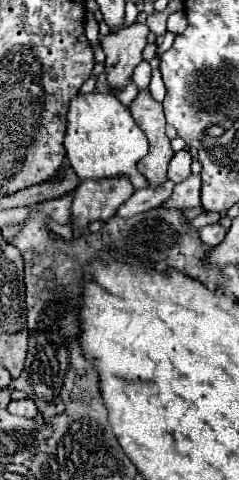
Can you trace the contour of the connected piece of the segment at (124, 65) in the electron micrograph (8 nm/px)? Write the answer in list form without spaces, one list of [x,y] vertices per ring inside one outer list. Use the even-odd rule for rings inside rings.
[[[132,24],[102,38],[102,50],[106,54],[106,84],[110,86],[112,94],[132,84],[132,72],[142,62],[140,54],[148,44],[148,32],[148,26]]]

